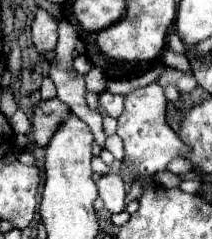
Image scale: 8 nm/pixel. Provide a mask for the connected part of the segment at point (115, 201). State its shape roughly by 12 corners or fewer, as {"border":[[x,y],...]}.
{"border":[[103,174],[95,184],[109,212],[125,210],[125,182]]}

